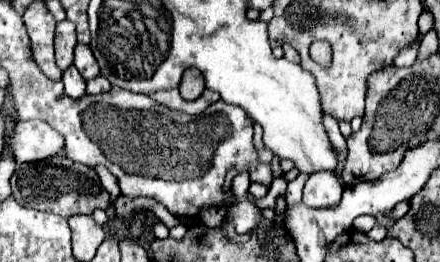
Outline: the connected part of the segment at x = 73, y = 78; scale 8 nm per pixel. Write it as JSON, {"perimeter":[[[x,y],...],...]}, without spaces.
{"perimeter":[[[69,66],[63,72],[63,84],[65,84],[65,94],[71,98],[81,98],[85,94],[85,80],[75,66]]]}

